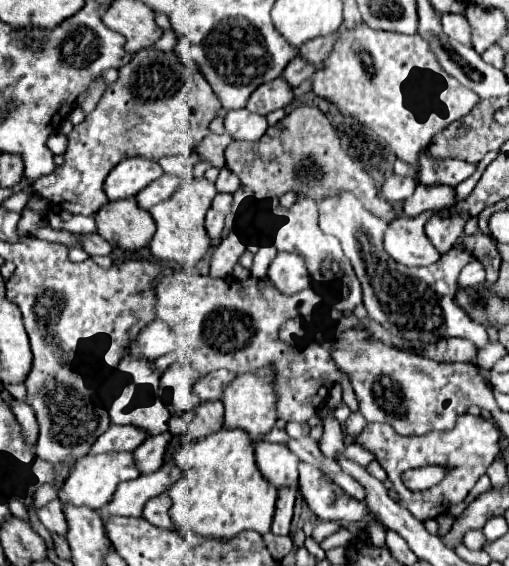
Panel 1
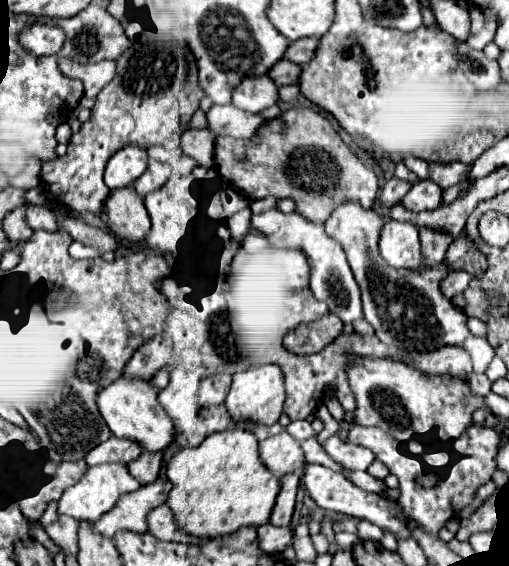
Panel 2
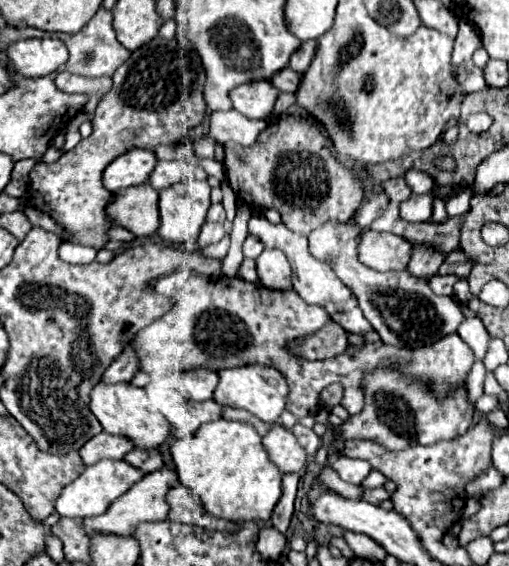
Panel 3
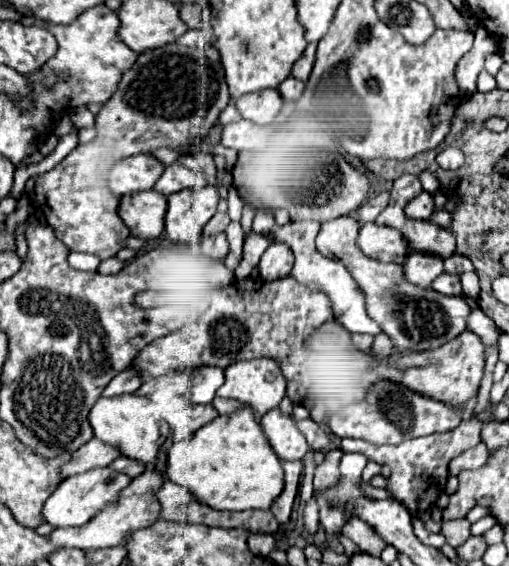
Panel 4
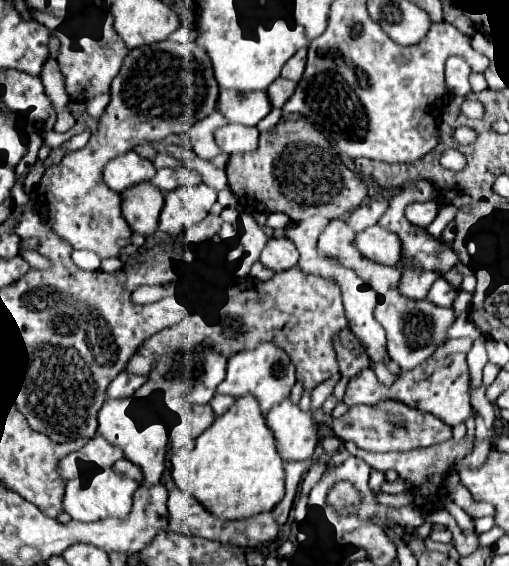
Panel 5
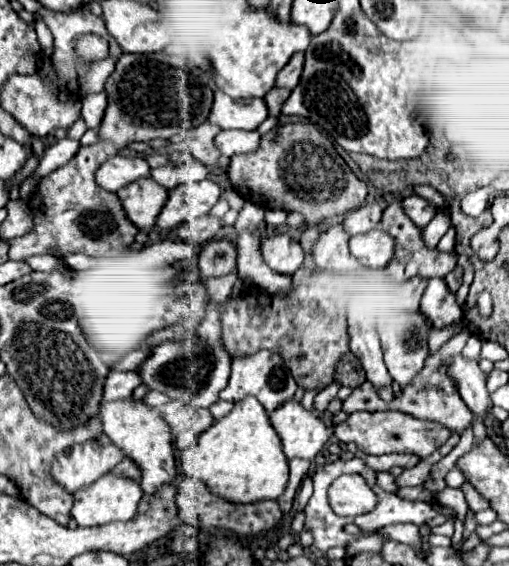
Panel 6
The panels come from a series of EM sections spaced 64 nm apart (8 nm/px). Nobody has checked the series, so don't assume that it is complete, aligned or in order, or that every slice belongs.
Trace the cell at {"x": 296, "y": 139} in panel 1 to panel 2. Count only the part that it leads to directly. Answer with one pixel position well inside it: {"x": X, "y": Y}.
{"x": 302, "y": 158}

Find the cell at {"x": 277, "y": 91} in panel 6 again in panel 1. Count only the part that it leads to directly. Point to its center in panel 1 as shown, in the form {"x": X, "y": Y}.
{"x": 299, "y": 70}

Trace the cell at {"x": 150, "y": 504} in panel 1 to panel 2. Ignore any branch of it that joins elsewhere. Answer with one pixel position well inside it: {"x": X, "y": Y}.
{"x": 161, "y": 524}

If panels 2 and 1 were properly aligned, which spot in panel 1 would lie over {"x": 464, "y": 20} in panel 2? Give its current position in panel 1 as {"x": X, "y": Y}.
{"x": 461, "y": 26}

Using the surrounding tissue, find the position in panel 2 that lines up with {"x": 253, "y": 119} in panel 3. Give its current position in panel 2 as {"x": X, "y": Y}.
{"x": 248, "y": 115}

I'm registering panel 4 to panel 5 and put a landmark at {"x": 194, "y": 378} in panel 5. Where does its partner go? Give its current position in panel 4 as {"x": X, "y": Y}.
{"x": 195, "y": 381}

